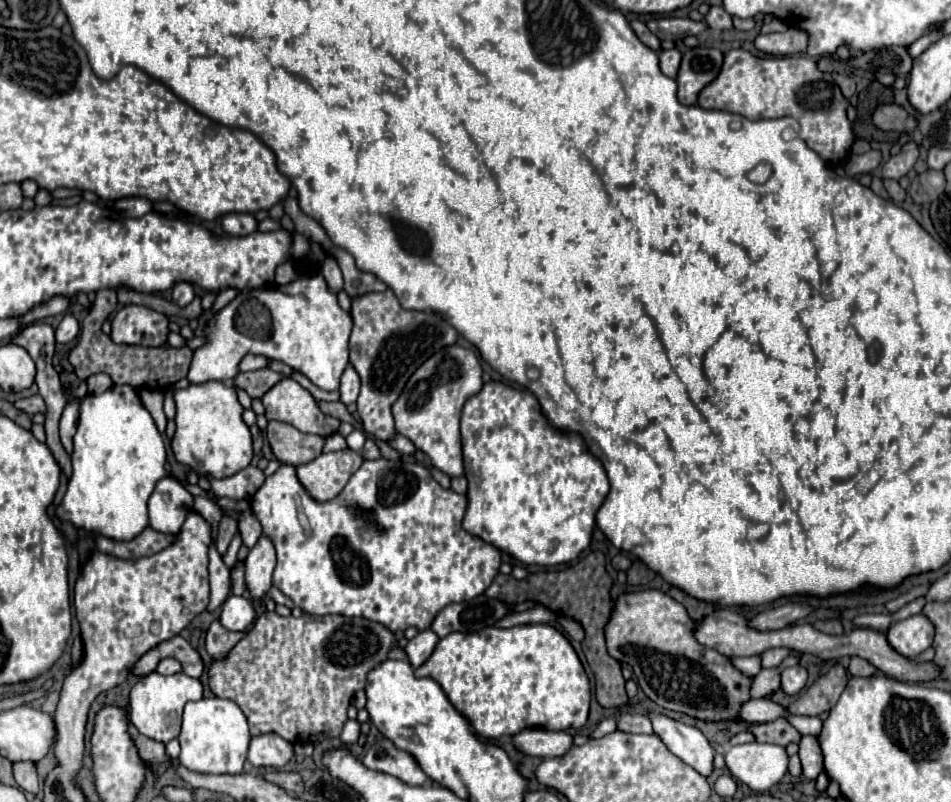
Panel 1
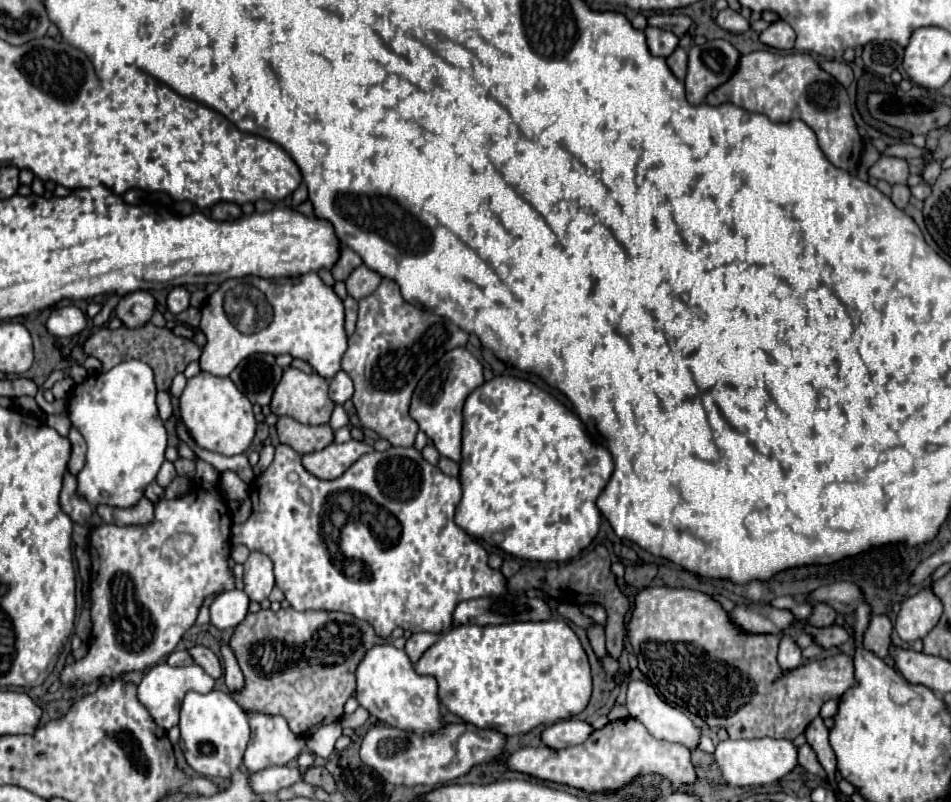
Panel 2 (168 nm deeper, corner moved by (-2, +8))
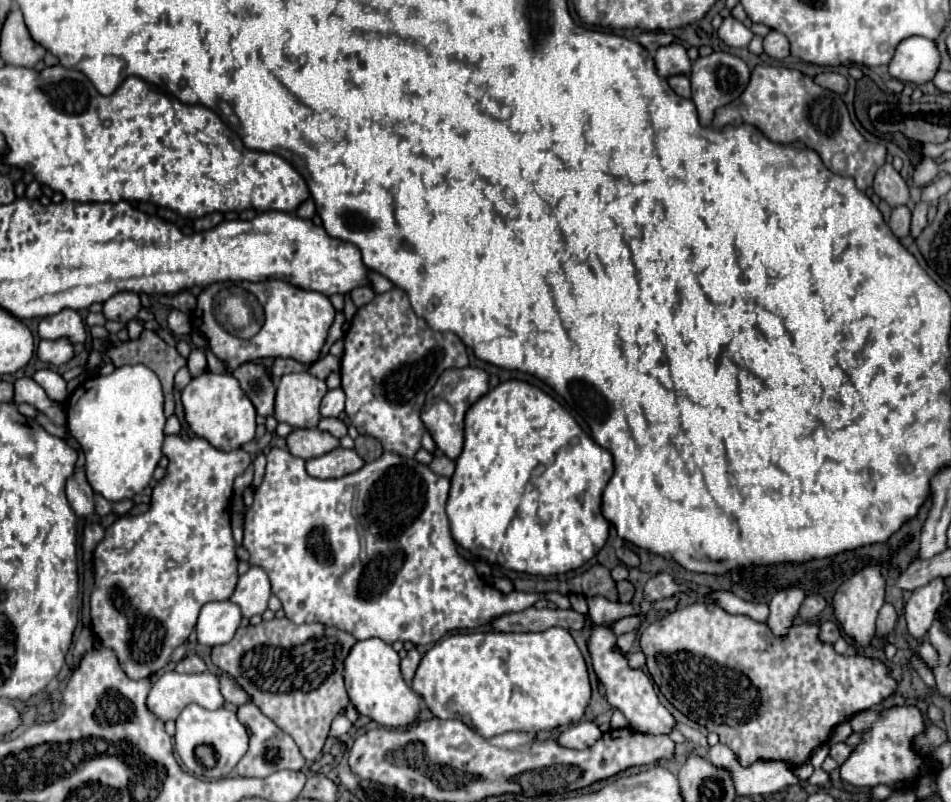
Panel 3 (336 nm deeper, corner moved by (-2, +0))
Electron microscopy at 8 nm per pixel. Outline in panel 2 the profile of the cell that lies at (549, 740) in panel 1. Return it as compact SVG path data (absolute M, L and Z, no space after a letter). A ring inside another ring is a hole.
M570 718L570 720L562 720L562 722L548 726L540 734L540 738L548 748L560 750L560 748L570 748L570 746L582 744L590 736L590 732L592 732L592 728L588 722Z

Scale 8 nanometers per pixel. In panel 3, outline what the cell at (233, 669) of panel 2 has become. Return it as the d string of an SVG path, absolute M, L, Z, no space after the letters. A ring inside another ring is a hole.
M248 702L248 704L238 708L238 720L246 726L248 736L250 736L250 748L240 758L240 762L236 766L236 772L240 776L266 778L272 772L278 772L278 770L300 770L306 764L304 756L300 754L300 748L296 746L296 742L286 732L282 732L270 718L266 718L252 702Z

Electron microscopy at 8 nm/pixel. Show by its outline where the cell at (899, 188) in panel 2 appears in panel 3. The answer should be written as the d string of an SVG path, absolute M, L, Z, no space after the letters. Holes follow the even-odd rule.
M906 206L894 208L890 216L890 230L896 238L904 238L910 232L910 210Z

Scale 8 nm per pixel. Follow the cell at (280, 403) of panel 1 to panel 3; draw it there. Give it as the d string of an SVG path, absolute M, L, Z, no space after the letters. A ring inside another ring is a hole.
M310 372L284 374L276 388L274 418L294 428L316 428L320 422L320 400L326 392L326 382Z

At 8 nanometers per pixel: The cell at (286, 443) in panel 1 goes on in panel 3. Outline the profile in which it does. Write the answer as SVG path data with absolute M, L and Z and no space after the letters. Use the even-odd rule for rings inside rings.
M306 428L306 430L294 430L288 438L288 450L298 458L316 458L324 456L340 446L340 440L334 438L330 432L320 432L318 428Z

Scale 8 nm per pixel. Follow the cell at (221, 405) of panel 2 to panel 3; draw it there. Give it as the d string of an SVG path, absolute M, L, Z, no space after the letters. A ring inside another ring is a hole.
M204 370L182 390L182 404L190 430L200 438L210 440L216 448L240 448L256 434L256 408L232 374L214 374Z

